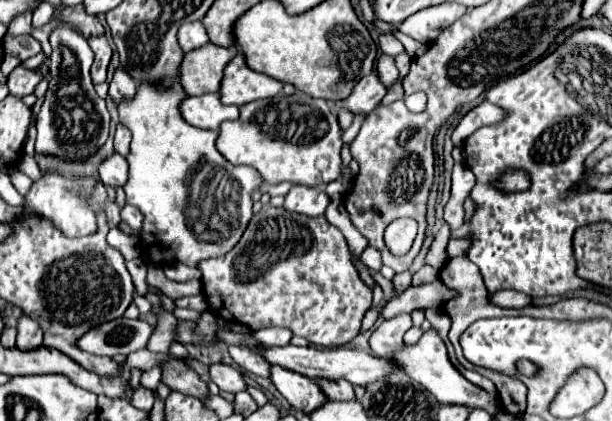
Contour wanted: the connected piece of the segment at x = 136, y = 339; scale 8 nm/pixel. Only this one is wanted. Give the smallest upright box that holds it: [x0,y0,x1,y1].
[76,317,154,357]

